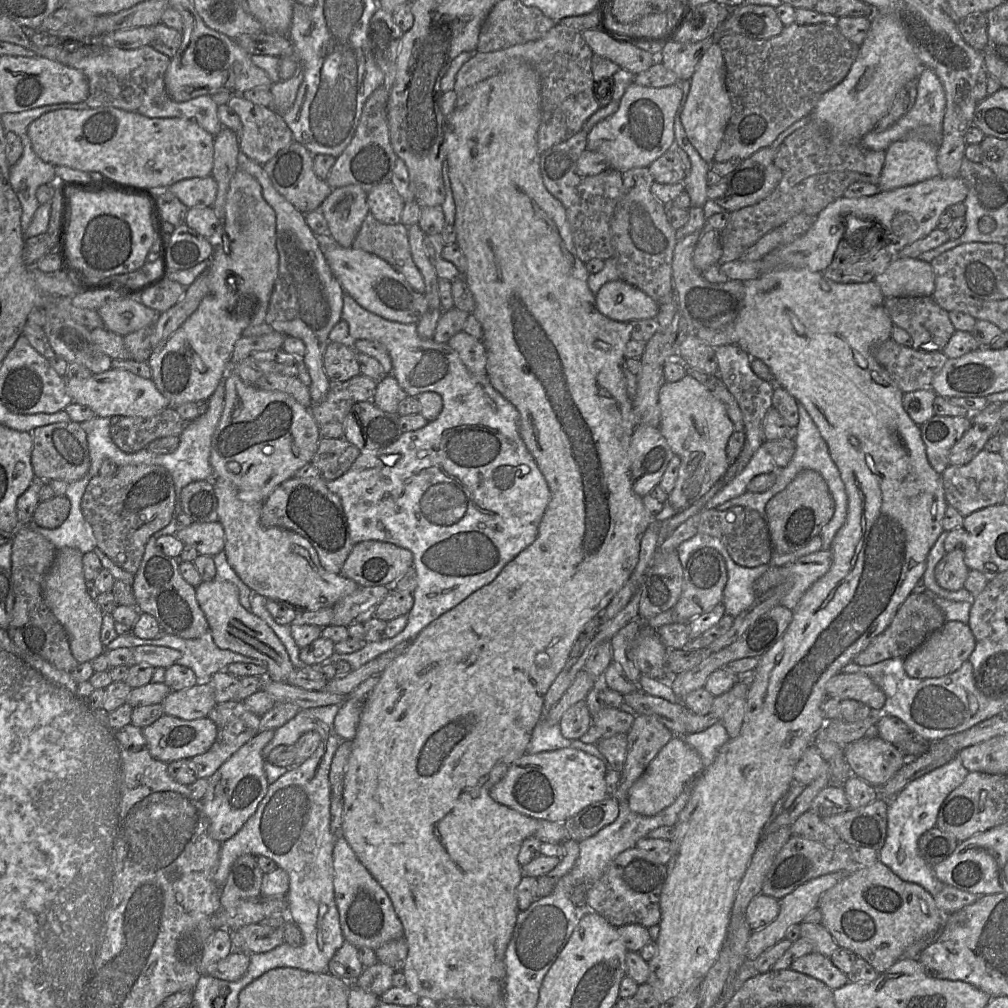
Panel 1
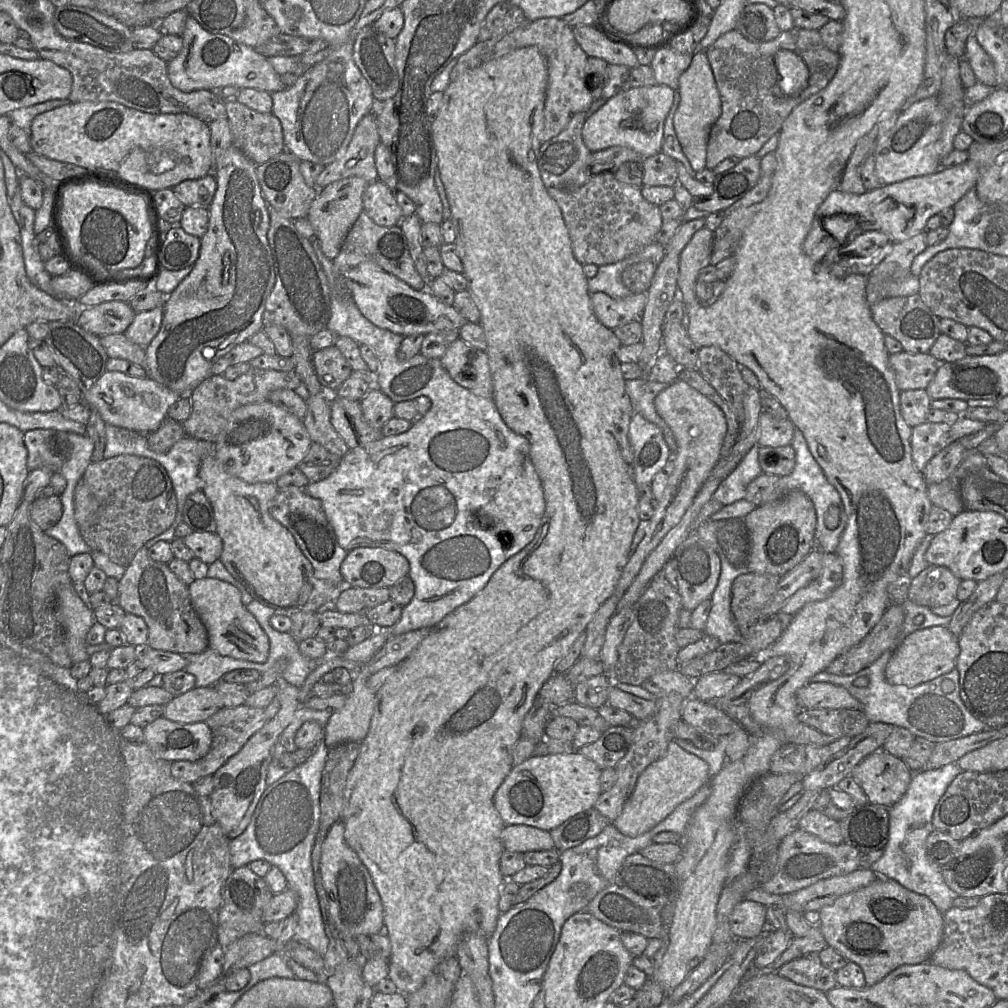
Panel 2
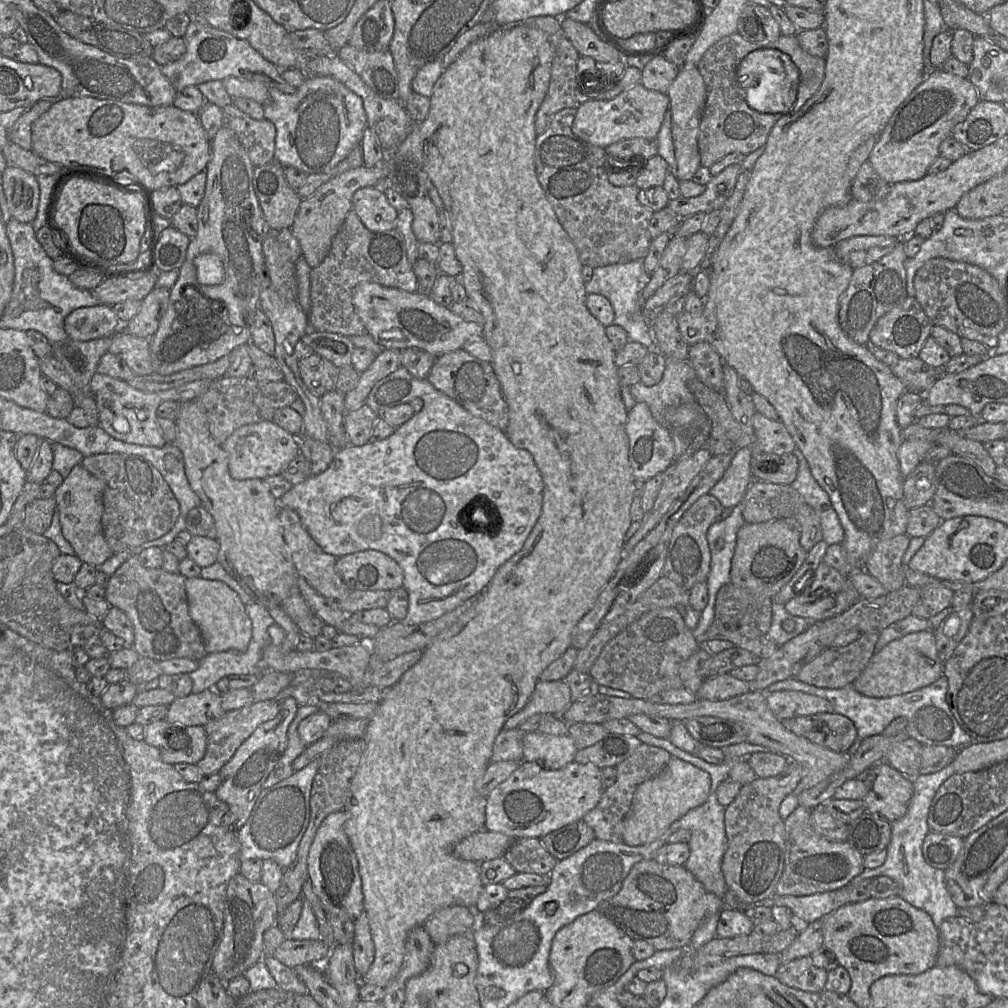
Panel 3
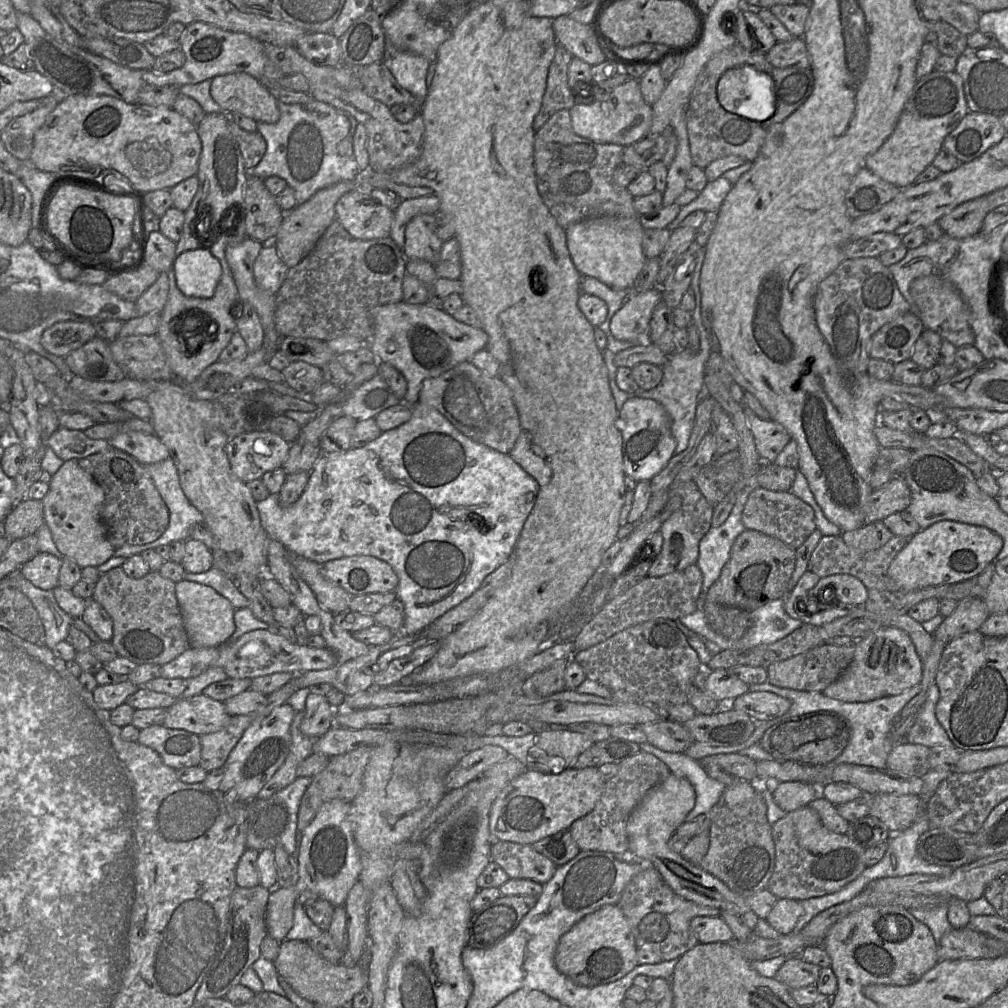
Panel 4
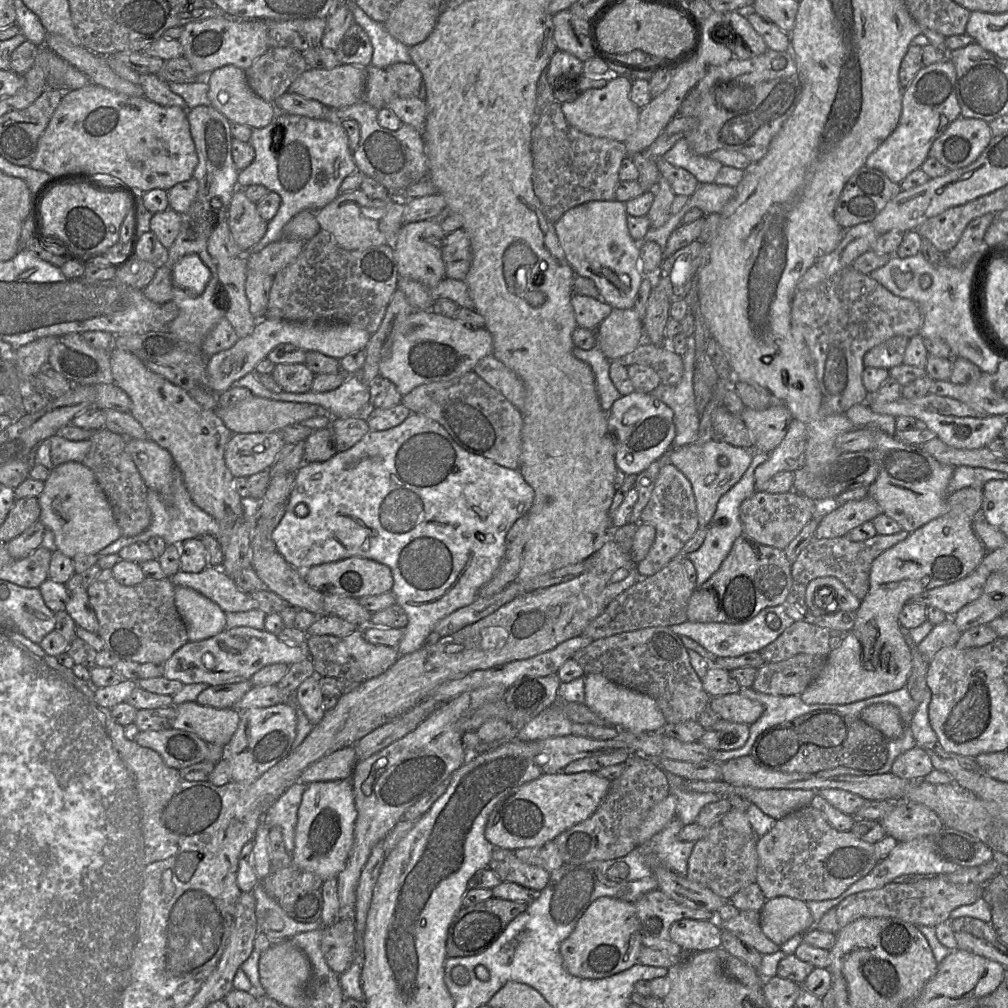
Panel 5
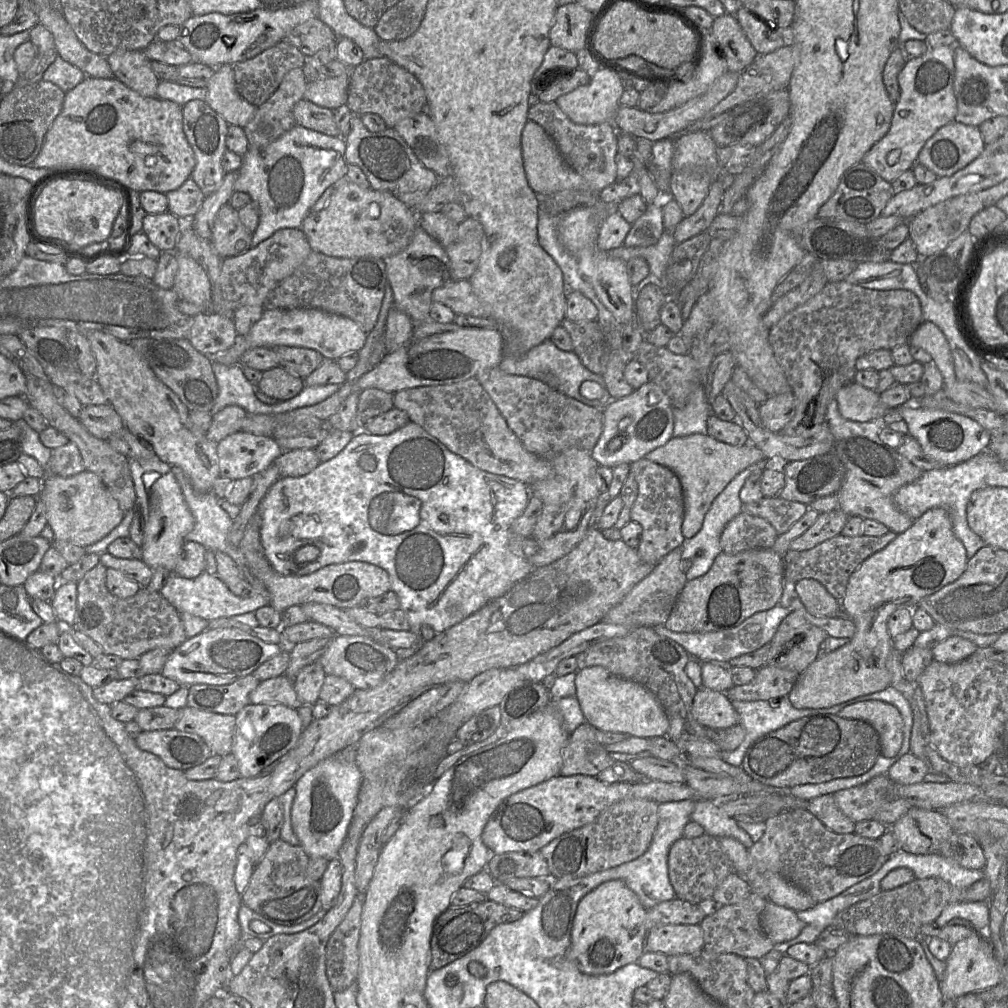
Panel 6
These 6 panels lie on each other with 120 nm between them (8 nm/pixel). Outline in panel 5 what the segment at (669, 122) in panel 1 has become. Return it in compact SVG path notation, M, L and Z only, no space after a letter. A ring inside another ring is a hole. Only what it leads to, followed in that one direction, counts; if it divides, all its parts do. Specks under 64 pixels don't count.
M613 75L603 88L588 89L569 102L562 103L566 121L577 130L591 136L625 142L636 131L640 108L630 99L632 82L628 78Z

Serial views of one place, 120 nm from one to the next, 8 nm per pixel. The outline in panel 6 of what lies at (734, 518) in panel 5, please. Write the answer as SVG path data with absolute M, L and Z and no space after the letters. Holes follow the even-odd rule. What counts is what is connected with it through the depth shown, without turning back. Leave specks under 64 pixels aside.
M767 460L756 462L740 473L738 473L724 490L713 500L708 512L705 515L700 531L692 538L685 539L681 545L682 559L690 559L692 567L685 573L688 581L698 578L706 574L711 568L715 558L722 552L720 545L720 537L723 529L729 521L742 512L742 501L739 493L744 486L745 481L756 469L765 469Z

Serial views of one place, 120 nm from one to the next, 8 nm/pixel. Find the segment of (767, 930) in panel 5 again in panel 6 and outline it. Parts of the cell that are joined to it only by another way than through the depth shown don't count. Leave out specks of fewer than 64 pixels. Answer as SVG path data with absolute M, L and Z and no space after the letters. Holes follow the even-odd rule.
M768 899L761 913L761 924L766 935L774 944L796 938L806 924L793 909L779 906Z

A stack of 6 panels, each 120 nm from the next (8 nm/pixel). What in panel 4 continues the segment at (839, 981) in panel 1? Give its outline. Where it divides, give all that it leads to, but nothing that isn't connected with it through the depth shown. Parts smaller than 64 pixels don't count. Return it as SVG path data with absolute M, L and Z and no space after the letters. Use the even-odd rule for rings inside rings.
M799 955L790 956L779 968L777 979L790 989L815 985L821 967L804 961Z

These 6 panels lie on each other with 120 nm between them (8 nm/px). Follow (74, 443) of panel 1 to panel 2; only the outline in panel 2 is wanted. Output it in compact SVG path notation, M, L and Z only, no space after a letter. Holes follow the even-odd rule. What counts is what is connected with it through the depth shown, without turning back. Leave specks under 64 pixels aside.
M34 429L23 434L29 472L42 467L60 472L71 452L68 433L52 429Z

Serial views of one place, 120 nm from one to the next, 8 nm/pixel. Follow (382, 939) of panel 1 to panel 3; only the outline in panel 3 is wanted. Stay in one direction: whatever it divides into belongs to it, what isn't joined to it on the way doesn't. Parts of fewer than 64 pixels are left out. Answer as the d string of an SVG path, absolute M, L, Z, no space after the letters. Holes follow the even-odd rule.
M344 810L331 813L323 820L309 850L307 869L308 879L324 909L355 921L364 912L364 896L357 858L343 829L346 820Z

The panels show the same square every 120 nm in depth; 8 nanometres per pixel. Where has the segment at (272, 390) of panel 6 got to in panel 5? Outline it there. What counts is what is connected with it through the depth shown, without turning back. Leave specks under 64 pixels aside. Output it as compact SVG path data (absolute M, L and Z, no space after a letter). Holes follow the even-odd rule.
M276 364L271 375L282 391L289 393L311 391L315 377L305 364Z

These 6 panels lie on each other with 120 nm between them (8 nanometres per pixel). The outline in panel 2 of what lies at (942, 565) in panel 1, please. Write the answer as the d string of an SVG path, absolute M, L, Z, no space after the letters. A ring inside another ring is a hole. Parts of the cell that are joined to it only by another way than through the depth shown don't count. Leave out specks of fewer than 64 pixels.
M929 565L911 580L907 599L930 609L944 606L956 598L960 583L947 567Z

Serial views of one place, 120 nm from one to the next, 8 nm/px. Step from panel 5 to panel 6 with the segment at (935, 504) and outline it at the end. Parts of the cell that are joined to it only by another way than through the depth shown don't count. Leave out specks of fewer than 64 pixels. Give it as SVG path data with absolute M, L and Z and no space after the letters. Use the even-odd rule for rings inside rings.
M834 399L828 404L826 422L834 438L829 453L834 453L846 468L842 486L835 494L838 497L838 509L849 517L859 516L878 521L897 534L906 531L915 520L898 509L893 496L901 487L916 481L923 471L900 454L897 448L891 448L880 440L879 433L886 426L882 418L867 422L845 419Z

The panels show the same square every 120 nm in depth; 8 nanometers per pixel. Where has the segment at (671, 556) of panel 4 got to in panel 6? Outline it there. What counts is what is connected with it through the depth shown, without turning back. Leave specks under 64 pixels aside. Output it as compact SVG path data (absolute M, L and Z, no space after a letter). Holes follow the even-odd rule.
M645 458L630 464L629 475L632 475L638 484L637 498L630 511L631 521L642 526L637 552L644 562L655 566L669 552L681 546L685 540L681 530L684 519L684 498L681 482L672 470Z

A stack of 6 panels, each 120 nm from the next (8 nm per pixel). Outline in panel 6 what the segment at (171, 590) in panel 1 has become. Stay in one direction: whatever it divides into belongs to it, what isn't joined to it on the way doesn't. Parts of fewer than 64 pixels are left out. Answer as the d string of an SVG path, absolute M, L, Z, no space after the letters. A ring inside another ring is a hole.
M99 563L77 582L77 605L73 623L75 630L86 634L98 643L103 649L103 654L116 655L123 660L138 659L142 654L157 648L174 650L183 644L187 637L180 620L180 613L160 592L141 587L135 595L119 598L111 594L106 587L107 569Z

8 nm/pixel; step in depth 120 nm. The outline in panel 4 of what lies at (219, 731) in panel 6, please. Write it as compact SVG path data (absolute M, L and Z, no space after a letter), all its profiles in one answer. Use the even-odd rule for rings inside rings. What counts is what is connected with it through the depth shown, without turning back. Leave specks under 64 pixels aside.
M202 693L190 698L178 698L167 709L163 726L186 730L197 736L220 731L229 721L223 702Z

